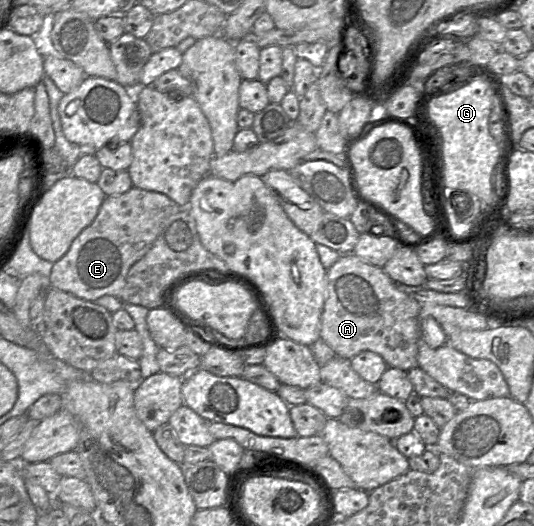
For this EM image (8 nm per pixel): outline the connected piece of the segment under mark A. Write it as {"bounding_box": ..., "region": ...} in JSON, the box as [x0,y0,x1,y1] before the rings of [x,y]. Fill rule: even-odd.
{"bounding_box":[320,254,421,372],"region":[[[352,254],[341,255],[326,272],[328,297],[321,315],[320,338],[337,357],[351,360],[362,351],[380,355],[388,367],[408,372],[418,367],[421,304],[399,291],[383,268]]]}

